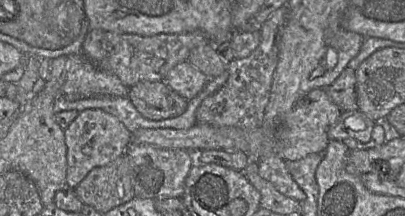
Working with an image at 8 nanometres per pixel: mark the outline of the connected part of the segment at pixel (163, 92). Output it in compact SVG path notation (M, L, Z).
M140 81L128 88L127 97L144 118L153 121L178 117L188 105L164 81Z

